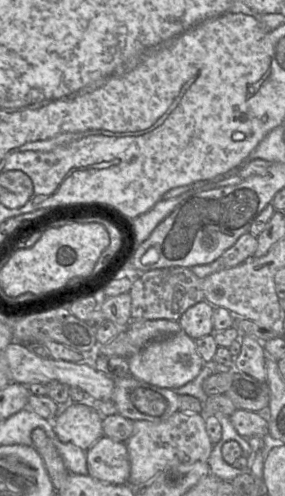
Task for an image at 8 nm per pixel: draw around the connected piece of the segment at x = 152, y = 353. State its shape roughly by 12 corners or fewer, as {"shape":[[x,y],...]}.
{"shape":[[184,331],[128,357],[130,375],[177,389],[204,366]]}

